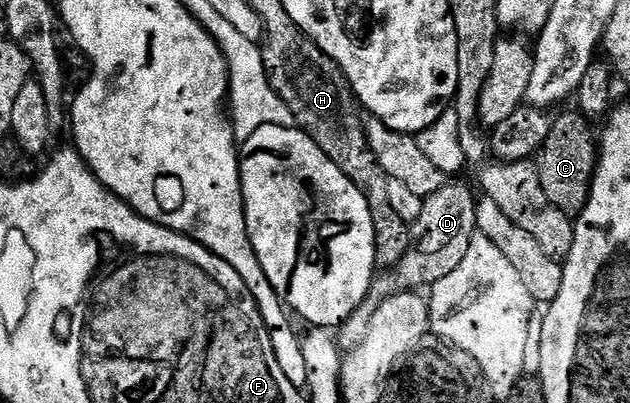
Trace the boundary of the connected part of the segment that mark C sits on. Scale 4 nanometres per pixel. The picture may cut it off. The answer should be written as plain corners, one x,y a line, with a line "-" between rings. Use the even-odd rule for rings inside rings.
579,112
573,114
556,114
552,120
550,136
542,144
539,154
535,155
534,165
538,172
538,180
542,184
542,192
551,206
565,212
579,211
584,205
588,188
592,184
592,174
596,171
598,142
589,119

